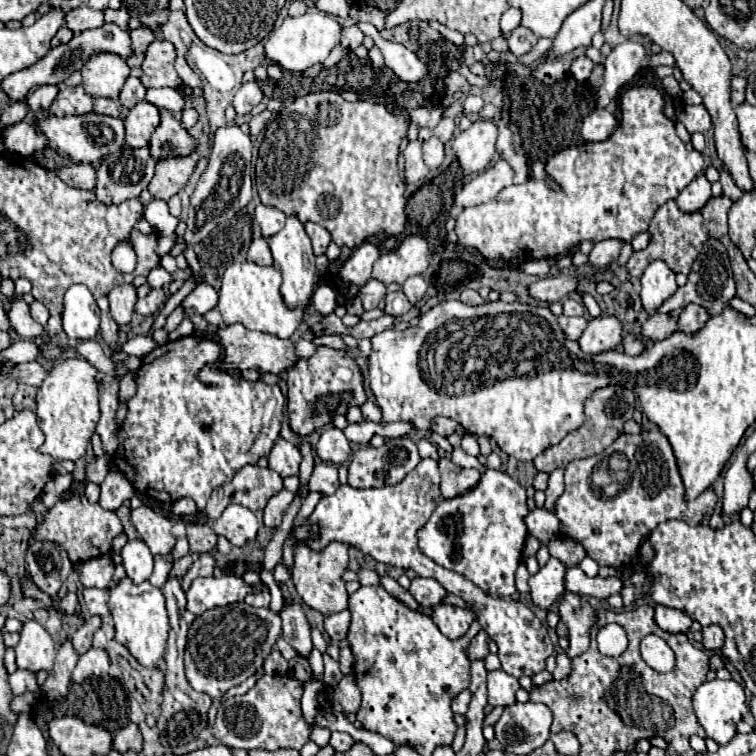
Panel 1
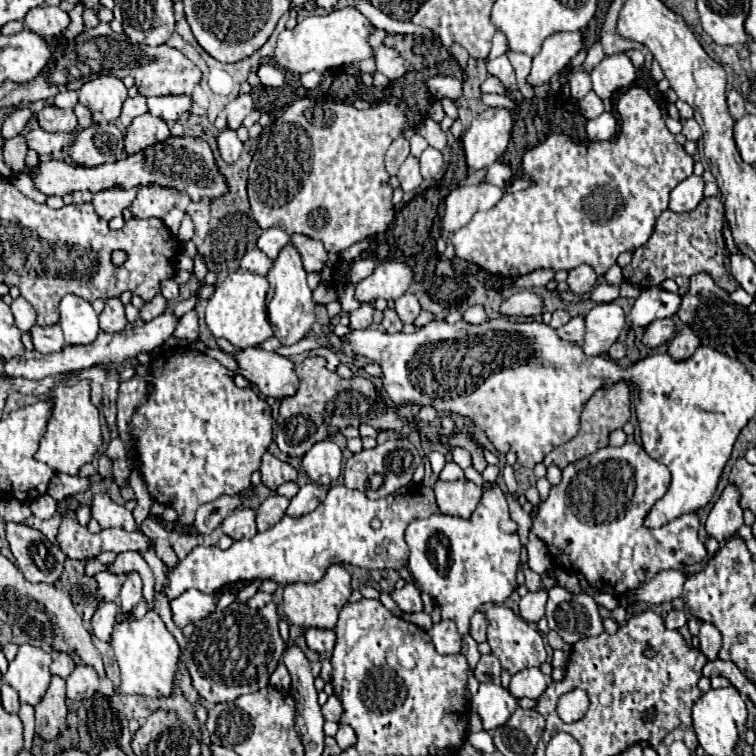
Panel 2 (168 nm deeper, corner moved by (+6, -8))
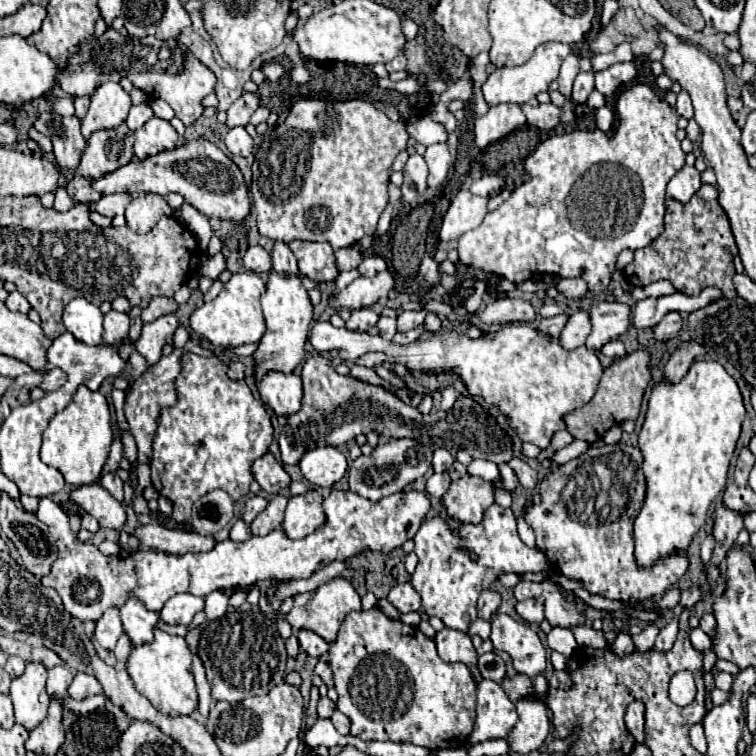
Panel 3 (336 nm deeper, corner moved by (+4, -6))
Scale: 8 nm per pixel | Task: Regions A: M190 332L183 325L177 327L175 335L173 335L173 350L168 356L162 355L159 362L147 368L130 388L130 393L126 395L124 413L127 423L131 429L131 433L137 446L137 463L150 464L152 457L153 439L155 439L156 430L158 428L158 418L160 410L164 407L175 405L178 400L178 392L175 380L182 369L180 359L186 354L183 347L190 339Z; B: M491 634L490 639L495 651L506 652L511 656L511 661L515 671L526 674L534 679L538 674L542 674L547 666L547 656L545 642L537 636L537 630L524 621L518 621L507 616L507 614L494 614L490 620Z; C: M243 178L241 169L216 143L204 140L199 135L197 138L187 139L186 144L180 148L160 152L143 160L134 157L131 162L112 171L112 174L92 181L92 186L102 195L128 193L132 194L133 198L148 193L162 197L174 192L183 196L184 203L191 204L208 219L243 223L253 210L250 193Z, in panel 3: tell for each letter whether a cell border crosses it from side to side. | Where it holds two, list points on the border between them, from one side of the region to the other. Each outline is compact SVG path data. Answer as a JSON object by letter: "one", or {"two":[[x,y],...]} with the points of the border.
{"A":"one","B":"one","C":"one"}

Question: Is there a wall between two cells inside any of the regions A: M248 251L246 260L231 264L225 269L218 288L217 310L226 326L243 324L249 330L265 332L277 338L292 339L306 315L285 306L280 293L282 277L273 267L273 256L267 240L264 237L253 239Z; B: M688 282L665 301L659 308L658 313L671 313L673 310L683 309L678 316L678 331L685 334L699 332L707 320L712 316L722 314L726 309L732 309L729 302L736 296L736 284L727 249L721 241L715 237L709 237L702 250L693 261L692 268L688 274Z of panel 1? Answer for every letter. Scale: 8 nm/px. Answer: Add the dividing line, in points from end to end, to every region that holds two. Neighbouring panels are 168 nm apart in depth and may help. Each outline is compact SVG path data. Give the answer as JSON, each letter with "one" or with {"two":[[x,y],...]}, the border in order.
{"A":{"two":[[246,260],[254,261],[260,265],[272,265]]},"B":{"two":[[682,308],[689,303],[697,303],[706,311],[709,317]]}}

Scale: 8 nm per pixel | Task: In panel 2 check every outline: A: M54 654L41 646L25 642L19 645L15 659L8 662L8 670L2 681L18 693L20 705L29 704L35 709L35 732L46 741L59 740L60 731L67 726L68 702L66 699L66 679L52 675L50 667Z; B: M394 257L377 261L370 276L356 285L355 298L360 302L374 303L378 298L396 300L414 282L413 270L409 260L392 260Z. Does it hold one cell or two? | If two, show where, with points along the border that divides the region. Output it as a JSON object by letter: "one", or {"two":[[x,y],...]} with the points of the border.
{"A":{"two":[[52,675],[43,695],[34,707]]},"B":"one"}

